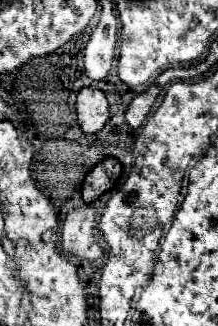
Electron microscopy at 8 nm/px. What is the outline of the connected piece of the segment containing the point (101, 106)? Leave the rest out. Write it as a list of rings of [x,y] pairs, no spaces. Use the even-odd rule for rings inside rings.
[[[81,88],[77,94],[77,122],[83,132],[95,134],[109,120],[109,102],[107,94],[97,88]]]

